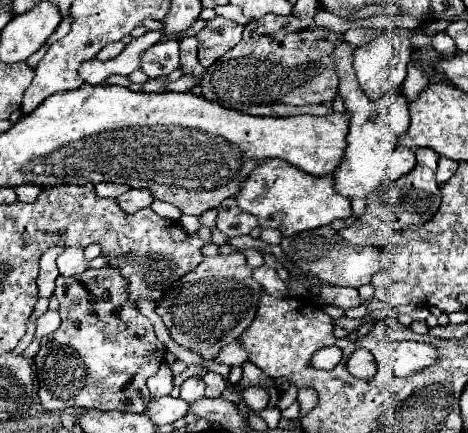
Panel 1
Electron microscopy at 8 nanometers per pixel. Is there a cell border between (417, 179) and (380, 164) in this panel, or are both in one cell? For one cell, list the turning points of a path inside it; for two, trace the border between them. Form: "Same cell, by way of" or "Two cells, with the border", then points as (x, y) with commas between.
Two cells, with the border (357, 219), (364, 217), (364, 214), (367, 212), (367, 199), (377, 193), (383, 183), (396, 181), (414, 170), (417, 164), (415, 151)

